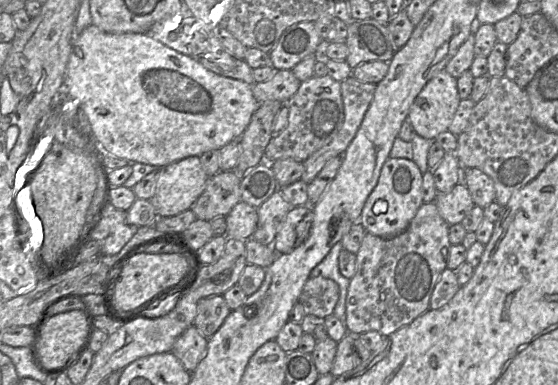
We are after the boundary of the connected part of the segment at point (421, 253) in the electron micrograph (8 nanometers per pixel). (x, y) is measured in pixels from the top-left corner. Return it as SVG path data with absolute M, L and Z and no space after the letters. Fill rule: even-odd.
M423 203L409 226L402 233L383 238L366 233L356 254L357 270L346 297L346 328L348 333L361 334L377 331L389 336L410 324L429 309L429 302L441 273L447 268L449 254L449 224L440 216L436 205Z

